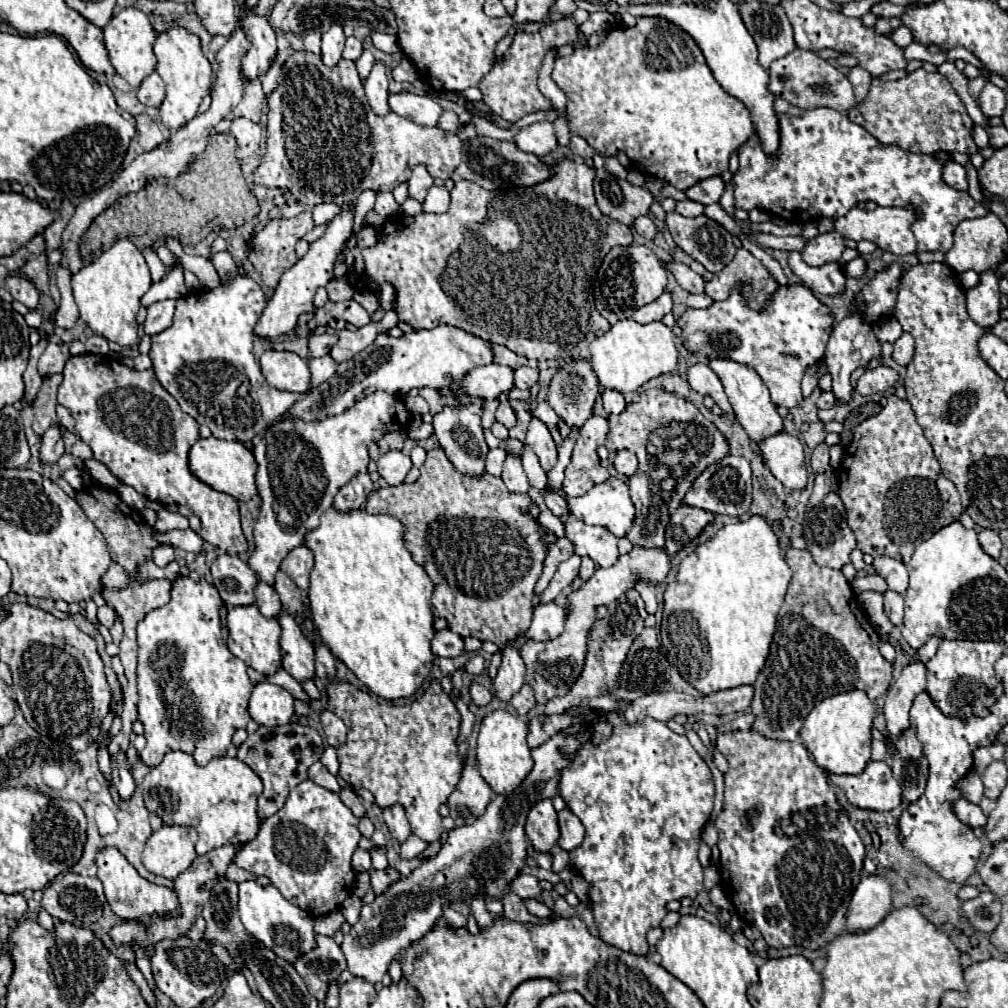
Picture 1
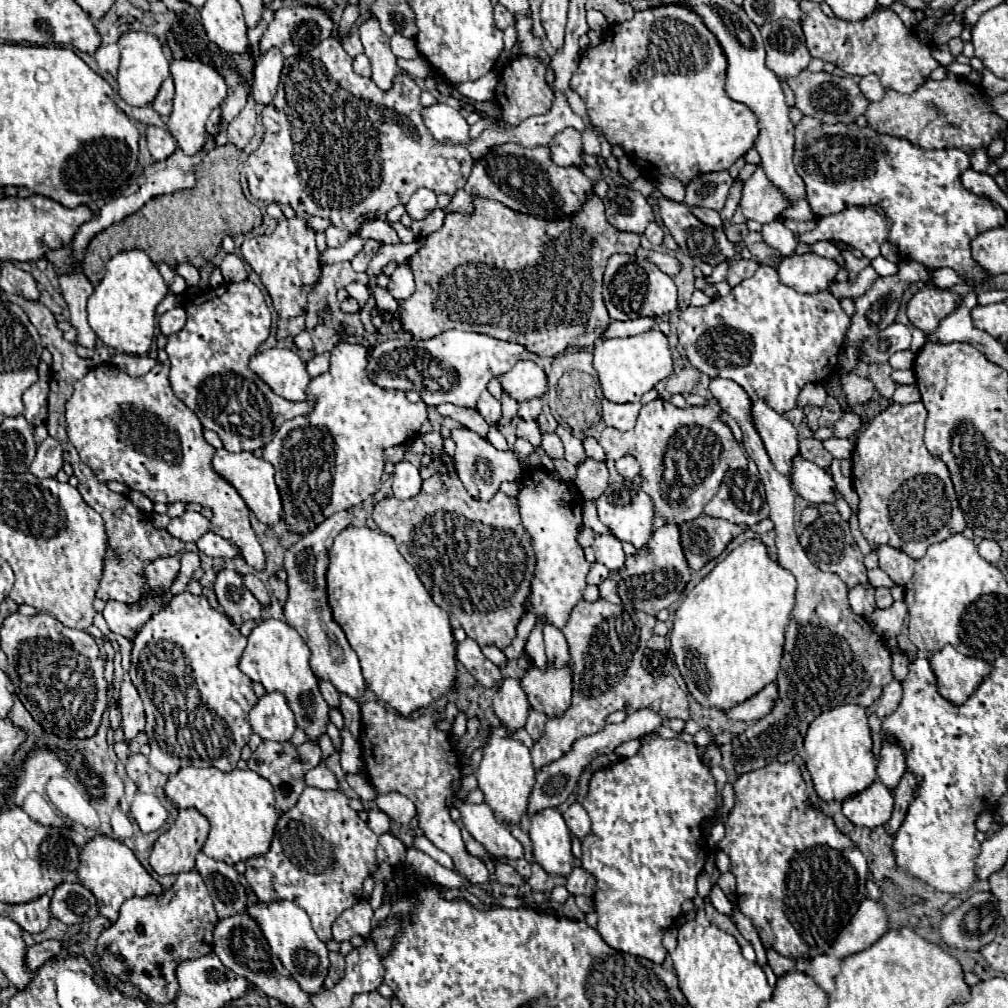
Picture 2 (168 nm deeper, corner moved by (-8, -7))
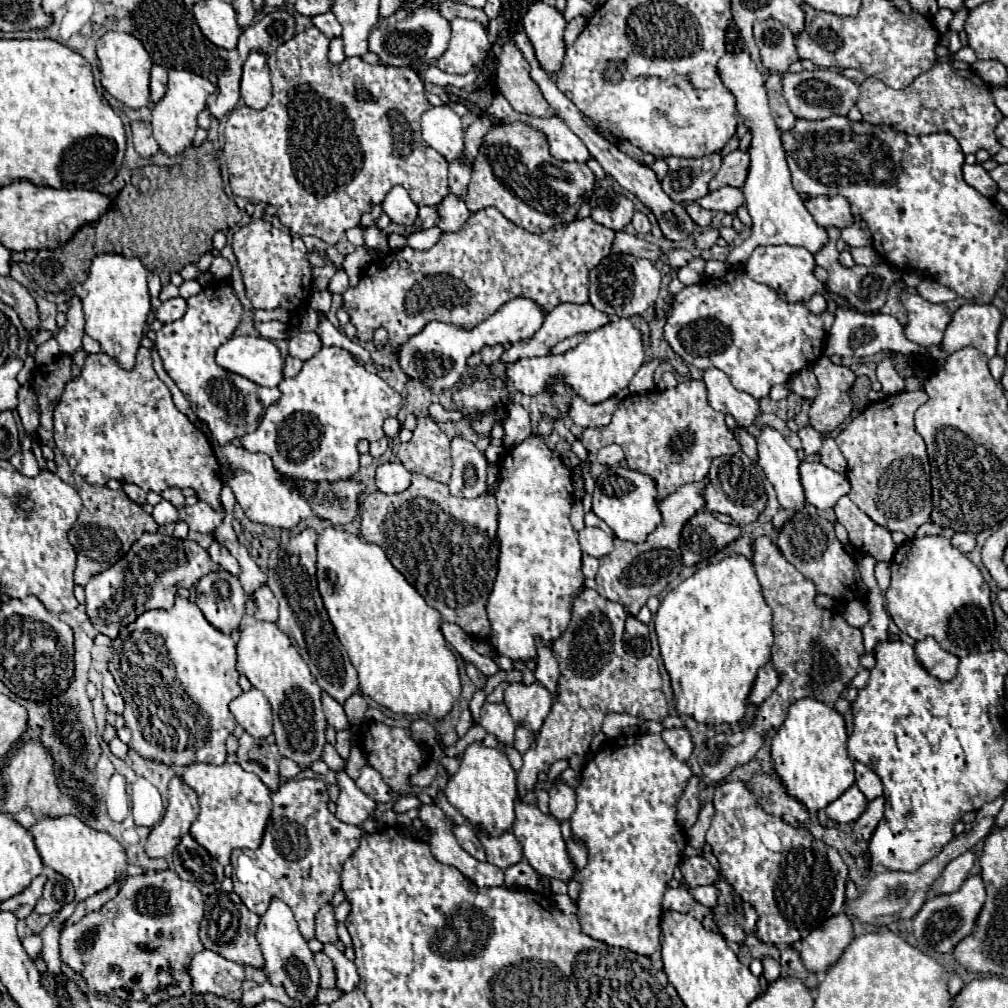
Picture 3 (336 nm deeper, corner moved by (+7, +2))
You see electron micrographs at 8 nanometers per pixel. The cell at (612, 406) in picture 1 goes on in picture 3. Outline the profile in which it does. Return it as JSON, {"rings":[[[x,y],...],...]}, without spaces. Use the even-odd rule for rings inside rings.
{"rings":[[[576,396],[568,416],[582,428],[588,426],[606,426],[618,408],[618,398],[612,396],[600,404],[588,404],[584,398]]]}

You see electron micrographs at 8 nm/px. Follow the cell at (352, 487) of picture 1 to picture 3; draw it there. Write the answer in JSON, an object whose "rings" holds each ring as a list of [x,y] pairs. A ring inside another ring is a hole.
{"rings":[[[304,528],[300,534],[288,538],[286,542],[280,542],[268,558],[268,584],[280,602],[280,616],[276,622],[278,628],[296,644],[302,660],[312,668],[312,676],[316,678],[320,688],[342,704],[354,692],[358,692],[358,674],[334,634],[334,626],[318,592],[316,538],[318,534],[312,528]]]}

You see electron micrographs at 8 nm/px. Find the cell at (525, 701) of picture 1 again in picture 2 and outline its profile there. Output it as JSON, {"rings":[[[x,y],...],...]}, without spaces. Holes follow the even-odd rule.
{"rings":[[[529,711],[529,719],[527,719],[527,725],[525,725],[525,731],[531,735],[533,741],[539,741],[539,737],[543,735],[543,729],[545,729],[545,721],[547,717],[539,711]]]}

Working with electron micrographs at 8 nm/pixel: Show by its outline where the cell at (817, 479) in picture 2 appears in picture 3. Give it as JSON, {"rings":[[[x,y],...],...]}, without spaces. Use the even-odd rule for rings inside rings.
{"rings":[[[800,462],[800,482],[804,488],[806,502],[814,504],[818,510],[834,508],[836,500],[850,490],[848,478],[844,474],[832,472],[822,462]]]}

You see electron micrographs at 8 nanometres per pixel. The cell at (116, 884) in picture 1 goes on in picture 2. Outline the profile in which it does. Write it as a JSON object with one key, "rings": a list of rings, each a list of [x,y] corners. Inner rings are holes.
{"rings":[[[95,835],[81,851],[79,851],[79,867],[77,879],[83,887],[87,887],[95,899],[99,901],[99,915],[115,921],[119,917],[119,907],[123,901],[131,897],[145,897],[145,895],[161,895],[161,885],[145,871],[139,863],[135,853],[121,841],[111,839],[107,835]]]}

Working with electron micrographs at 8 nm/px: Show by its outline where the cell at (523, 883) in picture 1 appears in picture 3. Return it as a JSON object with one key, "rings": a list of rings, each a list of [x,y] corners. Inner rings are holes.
{"rings":[[[470,824],[452,826],[452,830],[454,830],[454,834],[456,834],[460,846],[462,846],[468,854],[472,854],[472,856],[474,856],[476,860],[480,860],[480,862],[486,862],[486,852],[484,852],[484,848],[482,848],[480,840],[476,838],[476,834],[474,834],[474,830],[472,830]]]}

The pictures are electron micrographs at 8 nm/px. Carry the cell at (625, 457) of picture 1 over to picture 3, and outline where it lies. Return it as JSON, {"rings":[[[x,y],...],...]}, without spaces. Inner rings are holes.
{"rings":[[[610,444],[598,452],[598,462],[604,466],[614,466],[624,460],[624,452],[618,444]]]}

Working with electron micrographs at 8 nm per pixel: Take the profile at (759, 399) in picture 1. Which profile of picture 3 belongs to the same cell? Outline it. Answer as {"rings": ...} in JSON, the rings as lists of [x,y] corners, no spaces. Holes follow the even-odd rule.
{"rings":[[[760,428],[756,436],[758,442],[758,464],[762,466],[766,478],[772,482],[778,494],[778,502],[786,510],[798,510],[804,506],[804,490],[800,488],[798,456],[786,444],[784,436],[774,428]]]}

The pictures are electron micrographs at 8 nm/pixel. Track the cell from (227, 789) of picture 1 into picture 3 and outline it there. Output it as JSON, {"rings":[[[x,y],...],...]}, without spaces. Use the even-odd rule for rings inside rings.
{"rings":[[[194,762],[184,768],[180,774],[182,782],[188,784],[200,802],[198,820],[190,828],[190,836],[204,846],[212,858],[216,858],[222,866],[230,862],[230,854],[236,848],[258,848],[266,820],[272,810],[272,800],[268,788],[256,774],[244,772],[238,764],[204,764]]]}

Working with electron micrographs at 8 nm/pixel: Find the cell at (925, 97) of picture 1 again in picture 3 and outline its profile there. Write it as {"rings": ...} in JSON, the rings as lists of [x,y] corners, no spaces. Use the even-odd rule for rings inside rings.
{"rings":[[[950,60],[938,62],[930,70],[916,76],[914,82],[902,90],[894,90],[878,78],[866,78],[864,84],[860,84],[860,98],[856,106],[866,122],[874,126],[886,124],[908,136],[948,132],[958,140],[964,154],[974,154],[984,148],[994,156],[1002,148],[994,136],[994,128],[1004,116],[992,104],[990,86],[984,84],[980,76],[970,70],[954,70]]]}

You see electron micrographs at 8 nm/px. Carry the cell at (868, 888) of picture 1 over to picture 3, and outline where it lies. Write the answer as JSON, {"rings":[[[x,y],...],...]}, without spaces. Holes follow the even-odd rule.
{"rings":[[[836,914],[828,918],[820,928],[814,928],[808,934],[808,940],[802,942],[800,958],[804,966],[812,972],[824,972],[834,964],[844,948],[854,938],[854,922],[848,914]]]}

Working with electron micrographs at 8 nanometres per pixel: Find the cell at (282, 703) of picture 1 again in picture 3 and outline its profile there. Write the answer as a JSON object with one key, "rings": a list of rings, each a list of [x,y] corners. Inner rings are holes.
{"rings":[[[256,688],[242,692],[230,702],[230,712],[250,736],[266,738],[272,734],[272,708],[264,692]]]}

